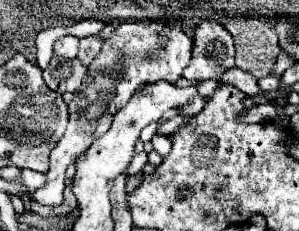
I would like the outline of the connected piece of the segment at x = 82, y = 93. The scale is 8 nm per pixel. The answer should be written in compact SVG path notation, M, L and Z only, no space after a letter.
M143 21L143 23L119 23L111 37L103 43L99 55L89 65L89 75L73 101L69 103L69 125L57 147L51 151L51 169L47 171L47 185L31 193L33 201L43 205L59 205L63 201L63 189L66 188L65 173L77 155L89 149L93 139L109 131L113 115L117 109L125 107L133 91L143 83L169 81L175 83L181 79L183 69L191 59L191 41L189 37L173 27L163 25L161 21Z

